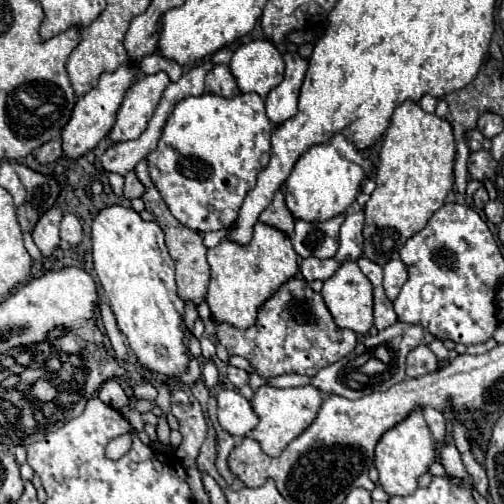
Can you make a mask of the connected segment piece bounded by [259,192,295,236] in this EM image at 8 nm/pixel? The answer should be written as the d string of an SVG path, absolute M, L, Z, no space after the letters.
M277 192L277 196L273 198L273 202L265 208L265 212L261 214L259 222L267 224L267 226L273 226L273 228L281 230L281 232L287 234L287 236L293 234L293 224L295 224L295 220L293 220L291 212L287 210L281 192Z

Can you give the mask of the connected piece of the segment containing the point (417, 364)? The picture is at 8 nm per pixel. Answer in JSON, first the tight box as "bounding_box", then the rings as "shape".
{"bounding_box":[407,346,437,378],"shape":[[[417,346],[407,356],[407,376],[419,378],[437,370],[437,356],[427,346]]]}

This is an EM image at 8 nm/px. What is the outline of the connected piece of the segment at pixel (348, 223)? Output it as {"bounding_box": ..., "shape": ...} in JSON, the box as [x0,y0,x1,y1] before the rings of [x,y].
{"bounding_box":[335,210,365,262],"shape":[[[363,210],[347,214],[345,222],[339,232],[339,250],[335,254],[335,260],[339,262],[349,262],[357,260],[363,252],[363,224],[365,224],[365,214]]]}

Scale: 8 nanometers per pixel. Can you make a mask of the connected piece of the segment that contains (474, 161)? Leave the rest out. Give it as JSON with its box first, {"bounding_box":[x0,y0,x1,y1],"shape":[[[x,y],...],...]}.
{"bounding_box":[469,150,497,180],"shape":[[[477,150],[469,154],[469,176],[473,180],[487,180],[487,178],[495,178],[497,174],[497,160],[493,160],[493,156],[487,150]]]}

